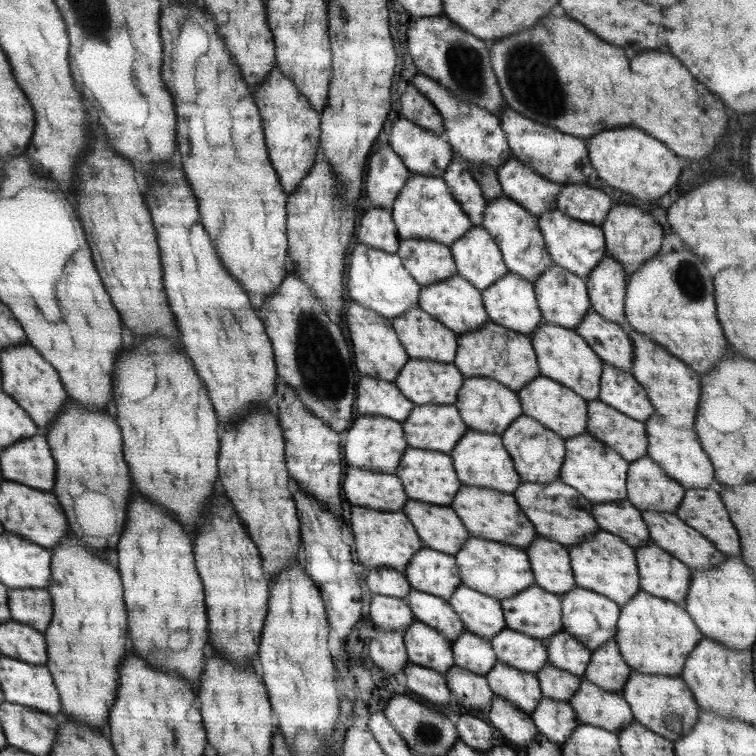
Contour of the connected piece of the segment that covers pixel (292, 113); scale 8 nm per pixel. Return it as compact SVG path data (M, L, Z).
M275 66L256 85L252 99L262 122L264 143L271 166L278 176L283 192L289 195L295 192L300 180L303 180L315 162L320 135L320 115L297 92L291 80L283 76Z

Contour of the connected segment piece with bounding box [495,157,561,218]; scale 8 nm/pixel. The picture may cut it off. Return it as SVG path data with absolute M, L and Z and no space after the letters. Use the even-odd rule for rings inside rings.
M511 157L495 169L504 194L524 208L531 216L538 218L544 212L556 210L555 201L560 185L545 180L522 162Z

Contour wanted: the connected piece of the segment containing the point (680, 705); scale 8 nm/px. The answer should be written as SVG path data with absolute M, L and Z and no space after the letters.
M631 671L621 692L629 705L634 722L643 725L647 730L662 736L672 743L691 732L697 720L697 704L691 698L691 692L681 678L647 675Z

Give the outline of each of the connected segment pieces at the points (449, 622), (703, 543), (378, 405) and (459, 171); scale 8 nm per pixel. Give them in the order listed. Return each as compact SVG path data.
M411 589L405 602L409 605L415 621L434 628L450 642L464 632L462 622L447 601Z
M651 510L640 511L643 522L646 524L651 543L662 548L667 554L674 556L679 562L688 566L691 571L713 568L721 564L725 558L706 538L703 538L694 528L687 526L678 516L669 512Z
M358 378L355 392L355 406L360 415L381 416L403 423L414 407L393 384L385 380Z
M454 159L442 179L449 189L455 202L463 209L472 227L481 227L486 200L483 198L479 185L471 178L468 166L458 159Z

